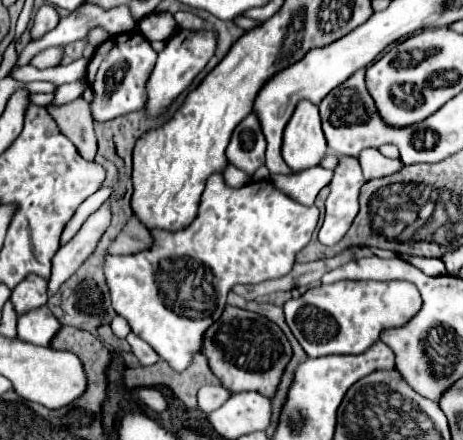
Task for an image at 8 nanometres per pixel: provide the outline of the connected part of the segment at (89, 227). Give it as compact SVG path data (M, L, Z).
M105 201L95 213L91 213L87 217L87 221L77 231L77 235L67 245L63 245L57 251L57 255L53 257L53 273L51 273L51 279L49 279L49 293L51 295L95 251L97 243L101 241L101 237L109 229L109 225L111 225L111 201Z

